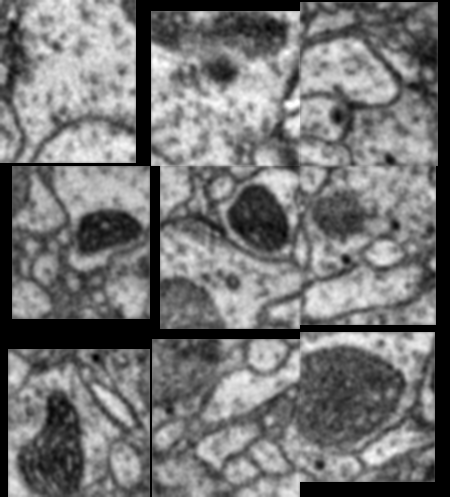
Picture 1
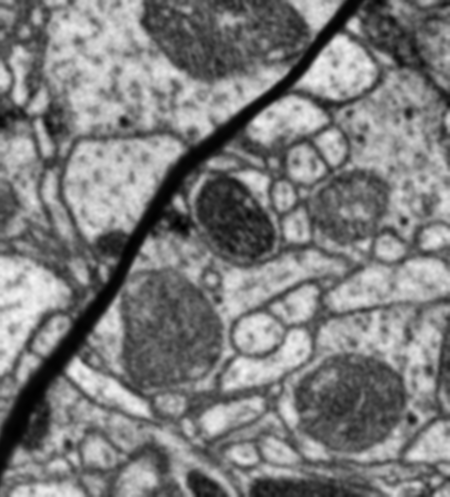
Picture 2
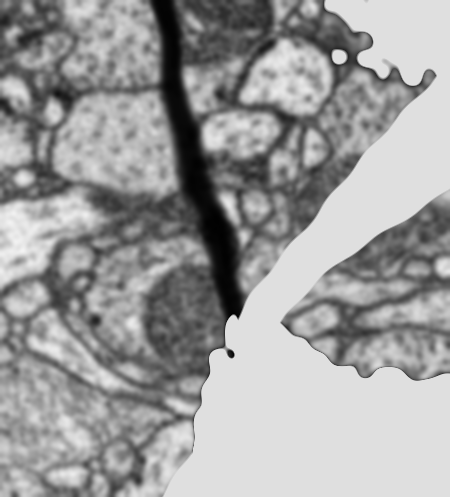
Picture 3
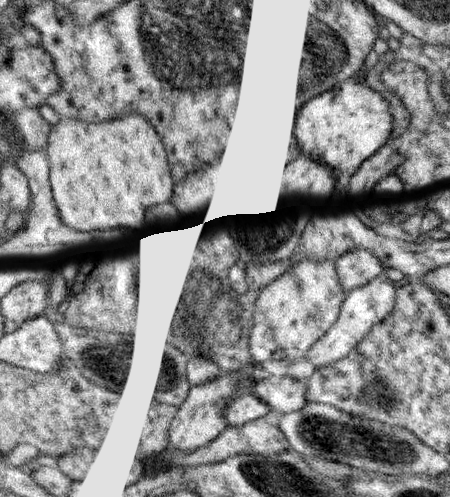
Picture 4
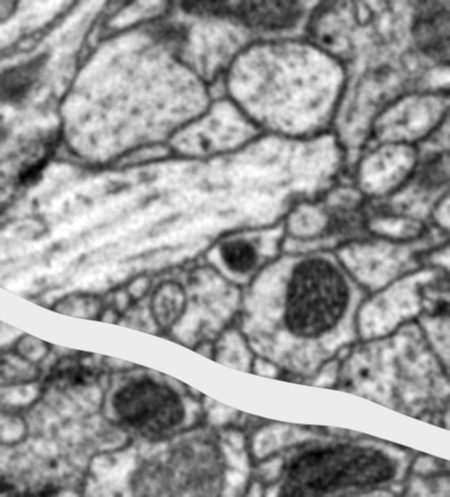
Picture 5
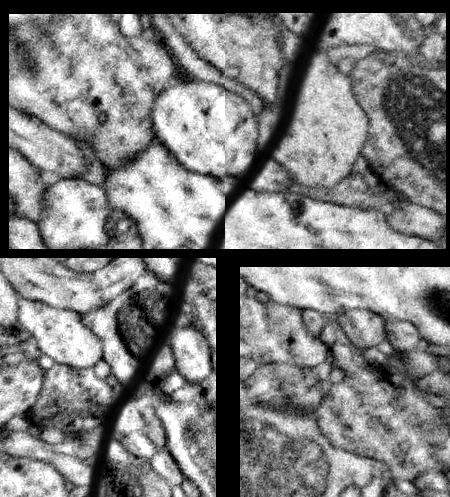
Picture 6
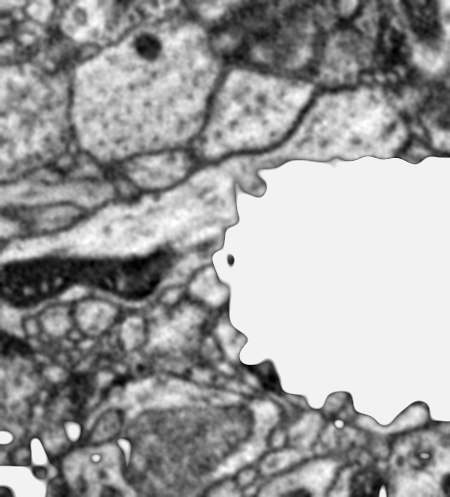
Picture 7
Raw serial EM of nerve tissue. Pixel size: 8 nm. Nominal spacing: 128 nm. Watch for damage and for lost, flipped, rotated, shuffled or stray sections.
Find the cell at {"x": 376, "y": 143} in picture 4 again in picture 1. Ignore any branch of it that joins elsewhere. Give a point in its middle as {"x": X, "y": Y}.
{"x": 346, "y": 66}

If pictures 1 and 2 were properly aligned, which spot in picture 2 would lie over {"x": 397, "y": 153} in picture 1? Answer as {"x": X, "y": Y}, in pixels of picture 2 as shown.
{"x": 391, "y": 138}

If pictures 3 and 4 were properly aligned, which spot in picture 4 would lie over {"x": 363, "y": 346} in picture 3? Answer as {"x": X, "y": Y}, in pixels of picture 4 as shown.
{"x": 382, "y": 307}

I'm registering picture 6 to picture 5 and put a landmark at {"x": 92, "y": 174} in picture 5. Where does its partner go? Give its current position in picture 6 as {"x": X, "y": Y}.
{"x": 340, "y": 199}

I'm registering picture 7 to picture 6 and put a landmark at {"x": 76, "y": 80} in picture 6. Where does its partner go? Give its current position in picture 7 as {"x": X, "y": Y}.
{"x": 397, "y": 59}

